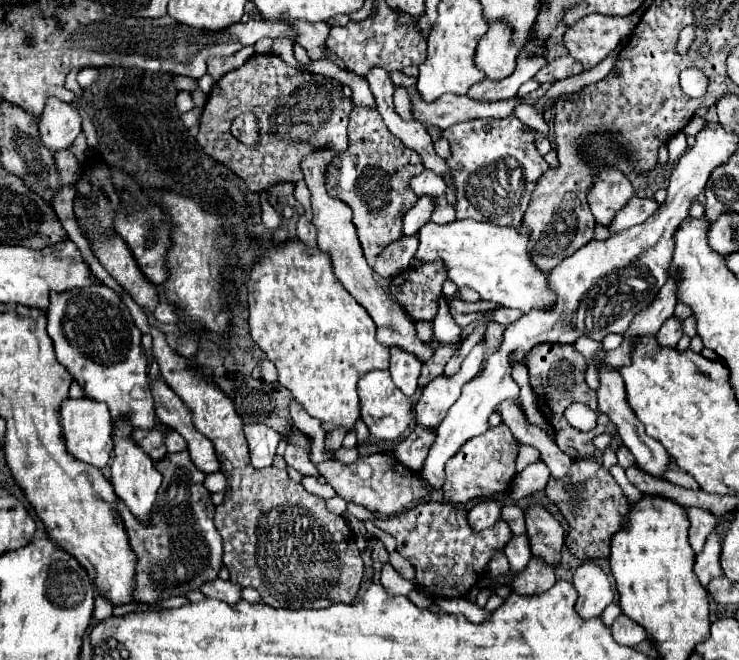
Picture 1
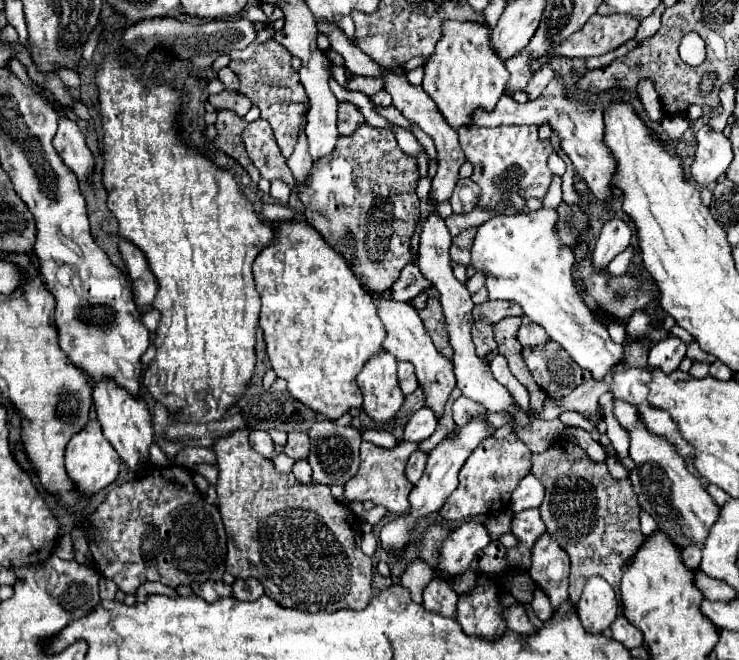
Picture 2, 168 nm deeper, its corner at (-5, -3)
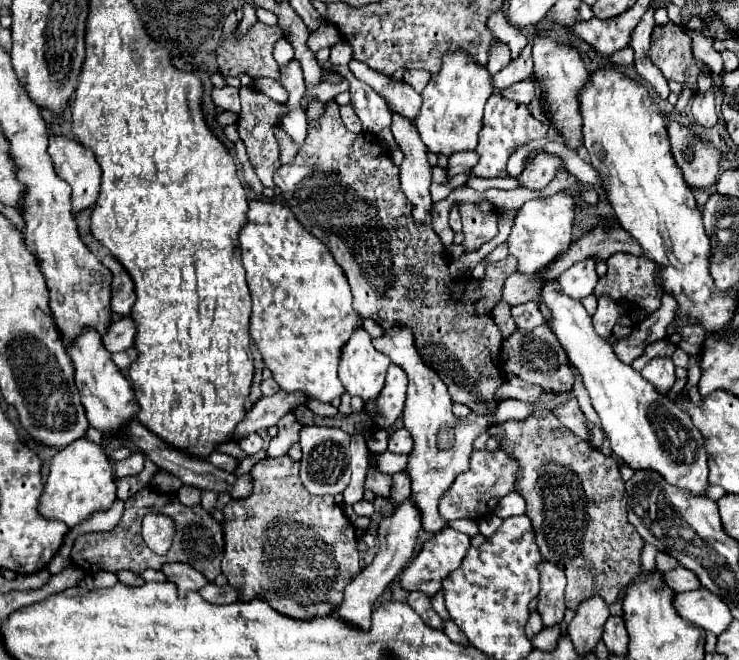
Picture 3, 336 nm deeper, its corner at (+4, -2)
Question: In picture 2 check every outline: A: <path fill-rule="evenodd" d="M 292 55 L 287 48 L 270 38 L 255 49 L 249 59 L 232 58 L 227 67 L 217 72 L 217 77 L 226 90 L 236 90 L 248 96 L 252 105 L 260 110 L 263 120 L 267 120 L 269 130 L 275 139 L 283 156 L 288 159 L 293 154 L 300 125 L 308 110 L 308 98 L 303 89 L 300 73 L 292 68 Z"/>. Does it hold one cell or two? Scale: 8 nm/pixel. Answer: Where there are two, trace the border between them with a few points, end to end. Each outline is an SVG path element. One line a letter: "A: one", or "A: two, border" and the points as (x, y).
A: two, border (228, 65), (239, 80), (238, 90)

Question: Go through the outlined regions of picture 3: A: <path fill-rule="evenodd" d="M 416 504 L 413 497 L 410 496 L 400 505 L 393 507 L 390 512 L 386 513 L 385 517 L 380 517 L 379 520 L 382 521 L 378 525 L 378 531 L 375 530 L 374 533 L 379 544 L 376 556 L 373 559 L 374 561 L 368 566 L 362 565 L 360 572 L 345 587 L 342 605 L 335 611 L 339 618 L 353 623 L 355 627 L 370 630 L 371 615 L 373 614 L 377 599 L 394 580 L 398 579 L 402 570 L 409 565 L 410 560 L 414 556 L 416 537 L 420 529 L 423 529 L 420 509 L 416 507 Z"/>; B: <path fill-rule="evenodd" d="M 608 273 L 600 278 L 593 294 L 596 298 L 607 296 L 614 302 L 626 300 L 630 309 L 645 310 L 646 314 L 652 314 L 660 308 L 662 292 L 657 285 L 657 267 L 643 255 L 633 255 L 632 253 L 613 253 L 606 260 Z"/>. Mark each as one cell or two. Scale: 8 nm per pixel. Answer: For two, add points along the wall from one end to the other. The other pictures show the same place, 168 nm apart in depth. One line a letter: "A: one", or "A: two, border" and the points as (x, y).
A: one
B: one

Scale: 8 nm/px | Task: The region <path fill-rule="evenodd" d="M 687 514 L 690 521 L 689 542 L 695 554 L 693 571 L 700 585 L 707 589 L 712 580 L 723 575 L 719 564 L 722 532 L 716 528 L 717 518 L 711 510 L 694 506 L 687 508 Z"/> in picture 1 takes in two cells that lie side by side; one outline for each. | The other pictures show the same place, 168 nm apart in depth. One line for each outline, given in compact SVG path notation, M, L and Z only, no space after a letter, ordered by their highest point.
M703 506L687 508L687 514L690 521L689 542L694 554L698 554L702 552L706 540L716 528L717 518L711 510L703 508Z
M714 528L701 553L695 554L693 571L700 585L707 589L712 580L723 575L723 569L719 564L719 550L722 543L722 532Z

